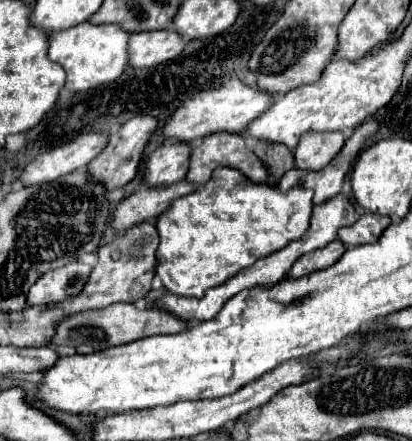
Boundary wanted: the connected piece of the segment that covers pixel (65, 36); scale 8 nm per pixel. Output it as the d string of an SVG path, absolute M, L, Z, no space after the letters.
M89 21L65 29L65 31L53 31L49 35L49 59L59 63L67 73L65 89L71 91L87 91L91 87L99 87L103 83L111 83L127 67L129 51L127 51L127 39L129 33L125 33L117 25L93 25Z

